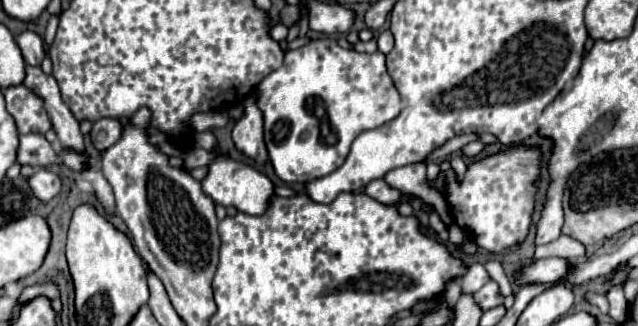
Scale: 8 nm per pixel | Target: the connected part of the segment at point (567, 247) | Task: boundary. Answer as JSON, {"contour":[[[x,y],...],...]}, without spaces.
{"contour":[[[561,235],[561,237],[557,237],[557,241],[551,241],[547,245],[539,245],[535,249],[535,259],[545,259],[545,257],[563,257],[569,261],[583,259],[585,245],[575,239],[569,239],[567,235]]]}

